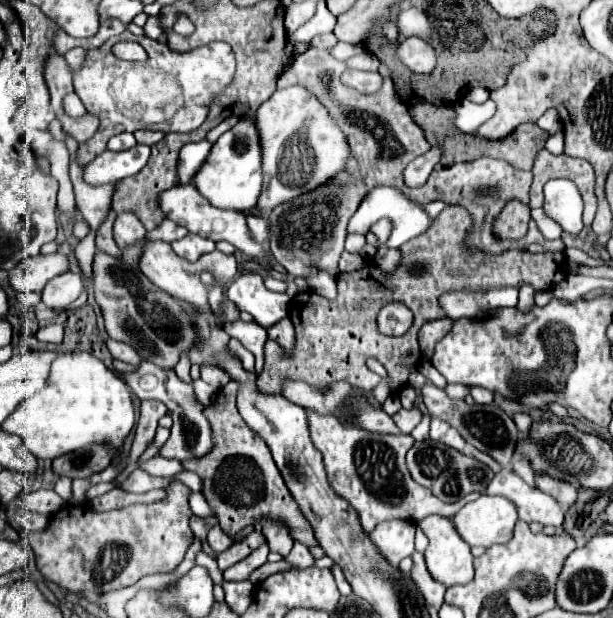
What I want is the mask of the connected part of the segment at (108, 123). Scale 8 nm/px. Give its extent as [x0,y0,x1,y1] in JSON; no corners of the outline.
[73,32,235,164]

